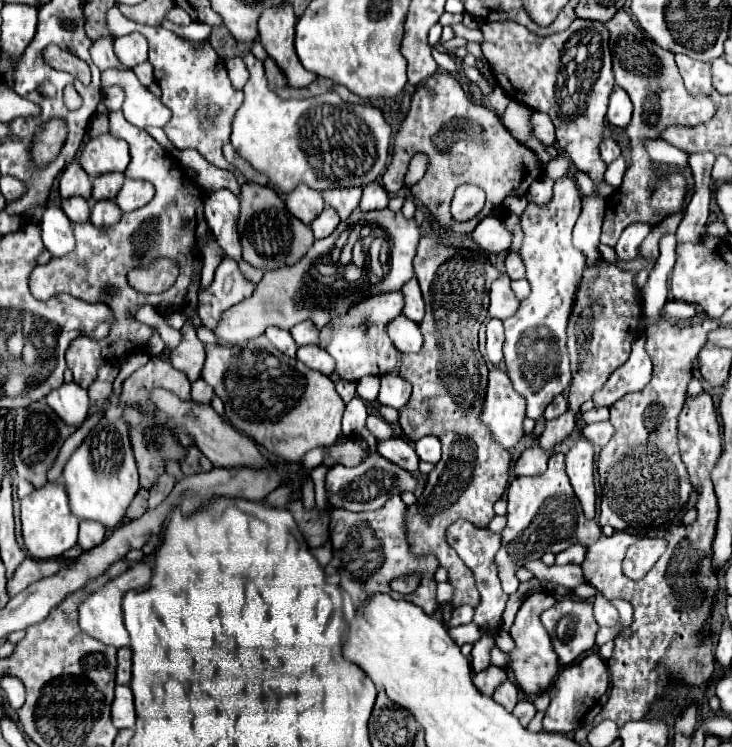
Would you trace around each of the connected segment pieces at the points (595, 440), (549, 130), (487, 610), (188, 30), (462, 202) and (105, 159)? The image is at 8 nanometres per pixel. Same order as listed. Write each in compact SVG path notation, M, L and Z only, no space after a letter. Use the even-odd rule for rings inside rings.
M604 421L604 423L592 423L592 425L586 425L582 429L582 435L592 443L592 445L598 445L598 447L604 447L610 437L614 433L614 427L610 421Z
M532 113L532 125L534 125L534 137L538 141L542 141L544 145L554 145L556 143L556 135L554 135L554 125L550 121L548 115L544 113Z
M458 519L456 523L452 523L446 531L446 539L450 543L450 547L460 555L460 559L472 569L474 577L476 577L476 587L480 591L480 605L476 607L476 615L474 615L474 623L486 631L486 633L496 633L502 625L502 613L508 601L508 595L502 591L500 587L500 579L498 579L498 569L494 563L494 557L502 545L502 537L498 533L492 533L488 529L480 529L474 527L470 521L466 519Z
M164 21L162 23L166 29L172 29L174 33L178 33L178 35L182 35L182 37L188 37L188 39L192 39L192 41L202 41L202 39L208 39L210 37L210 27L206 27L204 23L192 23L192 25L188 25L188 27L180 27L180 25L176 25L176 23L170 23L170 21Z
M461 185L455 191L451 203L452 216L457 221L467 221L482 210L484 203L483 190L473 185Z
M110 133L88 139L80 153L80 165L90 177L124 171L128 163L130 163L128 143L112 137Z

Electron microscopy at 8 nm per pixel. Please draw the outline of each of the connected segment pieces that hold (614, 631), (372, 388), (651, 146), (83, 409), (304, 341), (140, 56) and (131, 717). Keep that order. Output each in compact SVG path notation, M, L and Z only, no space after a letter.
M600 627L600 631L598 631L598 635L596 635L596 645L600 647L600 645L604 645L606 641L610 641L610 639L616 639L616 635L618 635L618 629L620 627Z
M366 375L364 379L356 381L356 395L364 401L376 401L378 397L378 387L380 387L380 377L376 375Z
M644 139L642 143L654 163L670 165L670 167L678 167L678 169L684 169L688 165L688 153L662 139Z
M74 381L54 389L46 397L46 401L66 425L82 425L84 419L88 417L88 409L90 409L88 393L82 387L78 387Z
M302 321L298 325L294 325L290 329L294 341L302 347L302 345L318 345L318 337L320 337L320 331L316 329L316 325L312 321Z
M130 33L114 39L114 53L124 67L136 67L148 59L148 43L142 35Z
M116 685L116 695L112 701L112 723L116 729L132 729L136 721L134 697L128 685Z

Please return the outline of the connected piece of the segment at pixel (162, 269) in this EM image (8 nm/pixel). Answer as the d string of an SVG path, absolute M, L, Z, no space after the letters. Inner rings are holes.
M168 259L154 261L146 267L128 273L130 285L142 293L162 293L172 287L176 277L178 277L178 265Z

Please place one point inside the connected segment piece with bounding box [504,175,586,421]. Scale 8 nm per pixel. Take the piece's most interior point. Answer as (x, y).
(535, 353)

